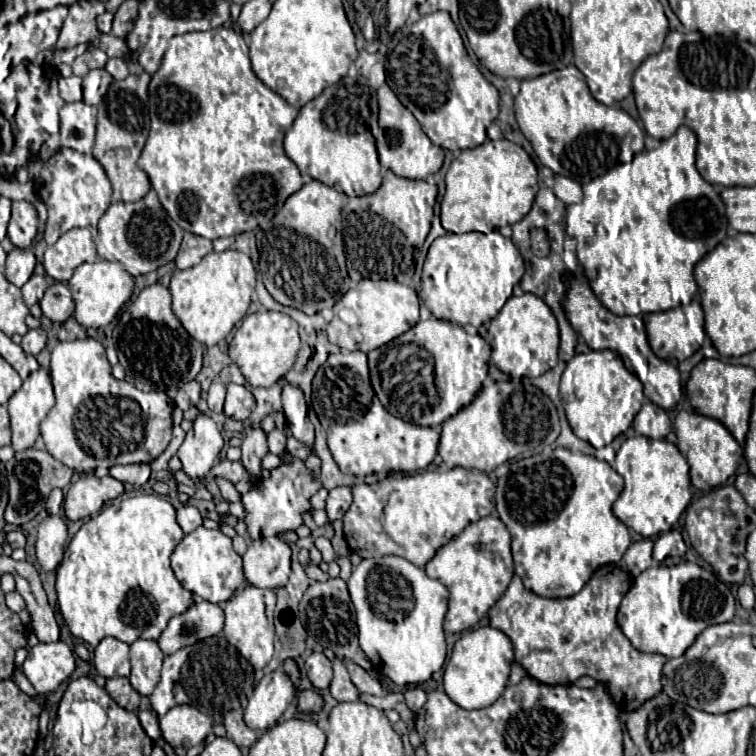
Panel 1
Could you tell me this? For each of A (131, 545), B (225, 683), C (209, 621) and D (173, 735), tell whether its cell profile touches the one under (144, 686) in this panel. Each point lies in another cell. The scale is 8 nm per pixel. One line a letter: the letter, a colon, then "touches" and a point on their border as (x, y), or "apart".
A: touches (142, 638)
B: touches (160, 676)
C: touches (160, 648)
D: apart

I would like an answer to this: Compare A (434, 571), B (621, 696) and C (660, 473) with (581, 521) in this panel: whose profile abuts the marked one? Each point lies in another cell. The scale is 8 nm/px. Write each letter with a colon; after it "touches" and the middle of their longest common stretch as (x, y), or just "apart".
A: touches (510, 540)
B: touches (560, 596)
C: touches (617, 497)

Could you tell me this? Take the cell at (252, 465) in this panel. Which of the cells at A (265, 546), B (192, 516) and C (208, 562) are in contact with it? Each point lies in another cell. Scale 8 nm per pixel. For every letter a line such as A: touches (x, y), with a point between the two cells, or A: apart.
A: apart
B: apart
C: apart

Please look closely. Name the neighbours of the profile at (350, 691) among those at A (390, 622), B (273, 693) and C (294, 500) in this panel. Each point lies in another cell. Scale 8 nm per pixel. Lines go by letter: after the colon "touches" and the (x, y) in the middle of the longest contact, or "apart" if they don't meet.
A: apart
B: apart
C: apart

